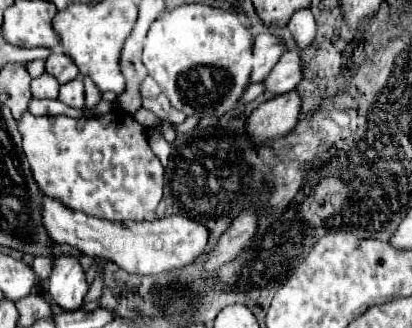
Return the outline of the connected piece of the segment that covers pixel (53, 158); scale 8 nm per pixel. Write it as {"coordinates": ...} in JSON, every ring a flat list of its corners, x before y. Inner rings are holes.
{"coordinates":[[114,109,100,117,34,117,26,113,18,123,22,133,24,153,28,157,32,175,38,187,68,205,74,211,82,211,86,215,108,219,108,221,142,221,150,219,162,199,162,181,164,169,158,157,152,153,148,145,146,129,134,119,134,115]]}

